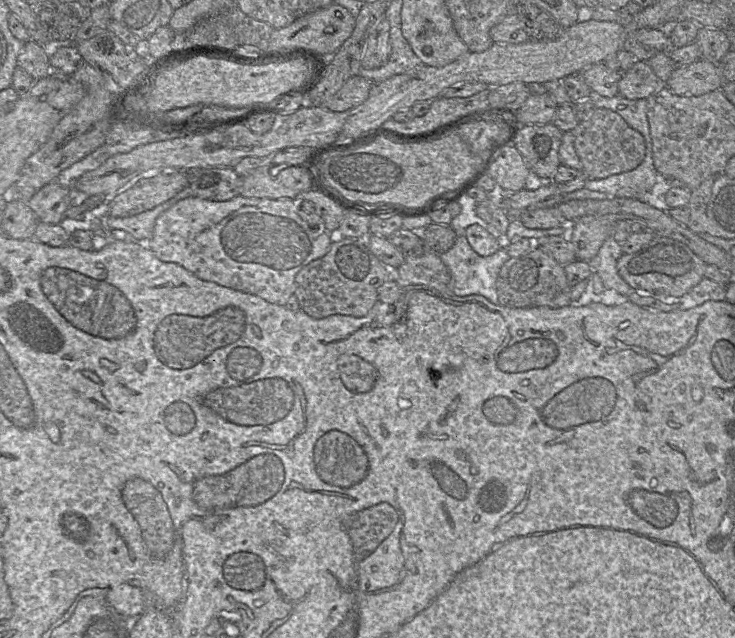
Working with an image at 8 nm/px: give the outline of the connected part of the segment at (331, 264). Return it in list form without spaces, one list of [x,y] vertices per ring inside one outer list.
[[[343,237],[340,241],[334,242],[331,244],[329,251],[322,256],[321,258],[312,261],[305,267],[303,267],[295,277],[295,292],[294,296],[298,299],[300,310],[306,313],[312,318],[324,318],[329,315],[342,314],[342,315],[351,315],[354,317],[365,316],[374,304],[378,301],[378,289],[386,281],[394,280],[394,269],[389,265],[380,261],[369,249],[367,237]]]

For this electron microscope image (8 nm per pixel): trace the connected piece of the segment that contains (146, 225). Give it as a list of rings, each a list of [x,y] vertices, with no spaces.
[[[173,198],[151,210],[128,217],[107,216],[105,226],[112,230],[124,230],[131,240],[148,242],[153,236],[155,221],[160,214],[173,206]]]

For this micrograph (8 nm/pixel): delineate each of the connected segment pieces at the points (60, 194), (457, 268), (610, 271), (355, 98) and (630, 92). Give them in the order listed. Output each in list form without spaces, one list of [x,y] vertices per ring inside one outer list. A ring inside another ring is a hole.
[[[51,182],[44,187],[42,187],[39,191],[37,191],[31,199],[27,202],[28,207],[35,213],[39,222],[43,222],[46,224],[59,224],[65,217],[65,212],[67,209],[74,205],[74,203],[82,203],[85,198],[89,198],[91,196],[84,196],[79,193],[76,188],[65,187],[58,182]]]
[[[459,233],[454,245],[449,250],[438,254],[451,274],[451,292],[454,295],[482,295],[492,303],[498,304],[496,280],[502,265],[510,258],[503,247],[491,255],[481,256],[473,250],[466,236]]]
[[[608,237],[589,263],[593,271],[599,275],[605,289],[615,290],[627,297],[635,290],[618,273],[617,260],[620,254],[619,244],[612,237]]]
[[[355,75],[349,78],[343,86],[331,97],[325,100],[321,106],[333,112],[344,112],[362,104],[369,96],[375,83]]]
[[[637,60],[620,78],[618,93],[628,100],[647,99],[662,86],[648,62]]]

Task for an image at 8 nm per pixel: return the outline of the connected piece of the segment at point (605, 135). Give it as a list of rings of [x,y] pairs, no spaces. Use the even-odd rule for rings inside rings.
[[[595,108],[592,114],[579,122],[571,132],[575,152],[582,163],[582,173],[587,179],[603,179],[631,171],[638,167],[645,157],[643,136],[612,110]]]

